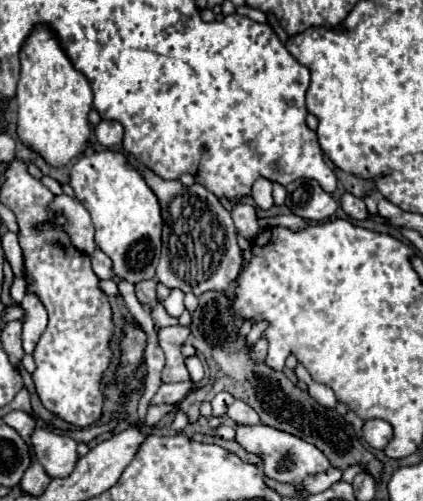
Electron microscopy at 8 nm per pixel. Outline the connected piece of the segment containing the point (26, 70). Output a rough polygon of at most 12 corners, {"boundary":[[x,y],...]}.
{"boundary":[[55,34],[21,48],[17,136],[55,168],[87,148],[93,94]]}

